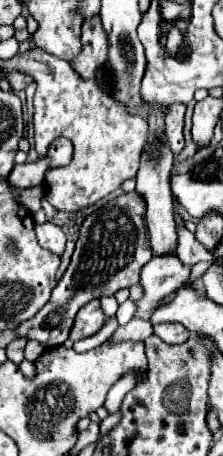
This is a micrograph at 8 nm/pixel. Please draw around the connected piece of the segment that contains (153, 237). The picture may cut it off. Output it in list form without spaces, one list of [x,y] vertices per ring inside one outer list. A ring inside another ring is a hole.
[[[162,134],[156,142],[152,142],[150,146],[144,148],[142,158],[140,158],[140,170],[136,174],[136,192],[146,202],[146,226],[150,232],[150,246],[152,246],[154,256],[174,254],[176,246],[178,246],[176,220],[174,220],[174,200],[172,200],[170,184],[168,184],[172,162],[174,162],[174,152],[170,150],[170,146]]]

